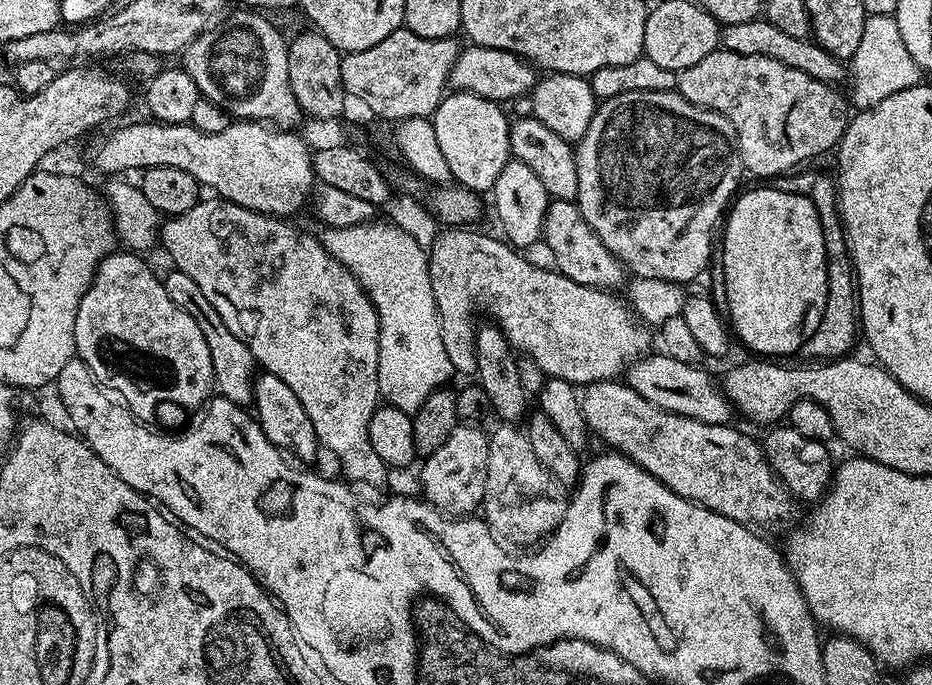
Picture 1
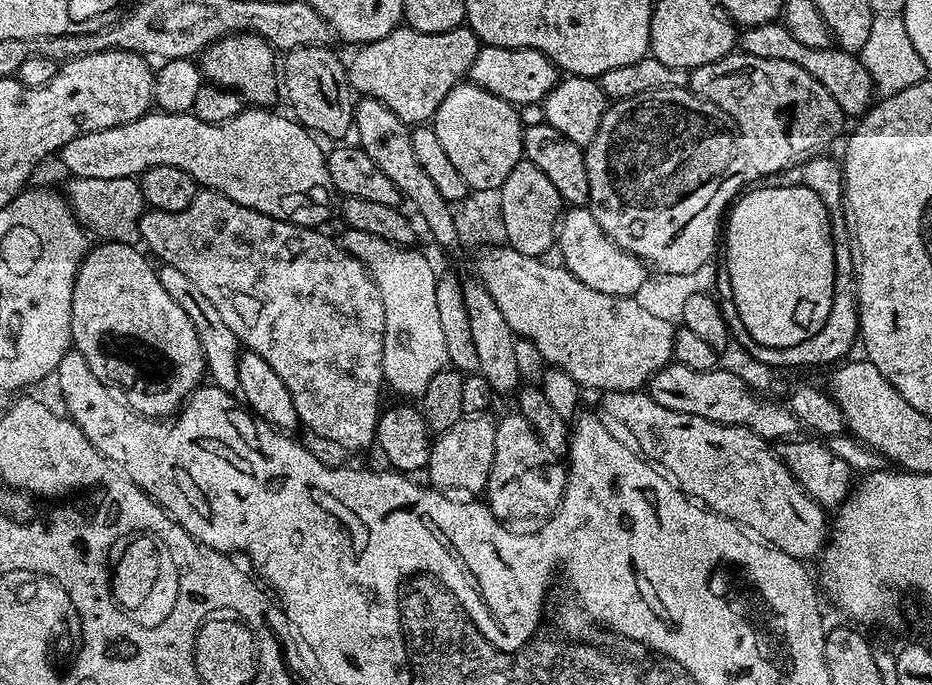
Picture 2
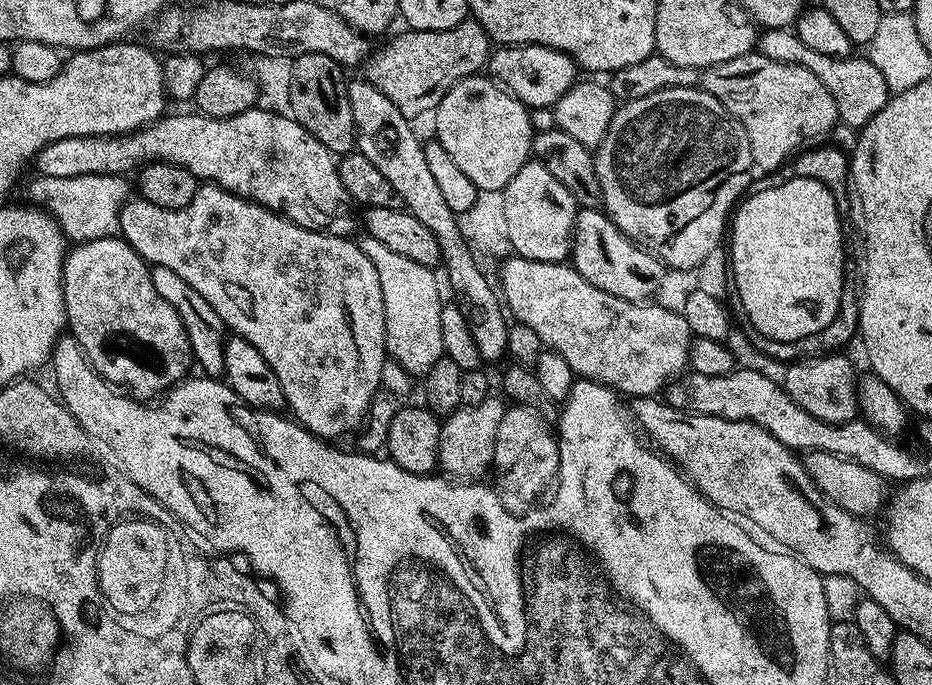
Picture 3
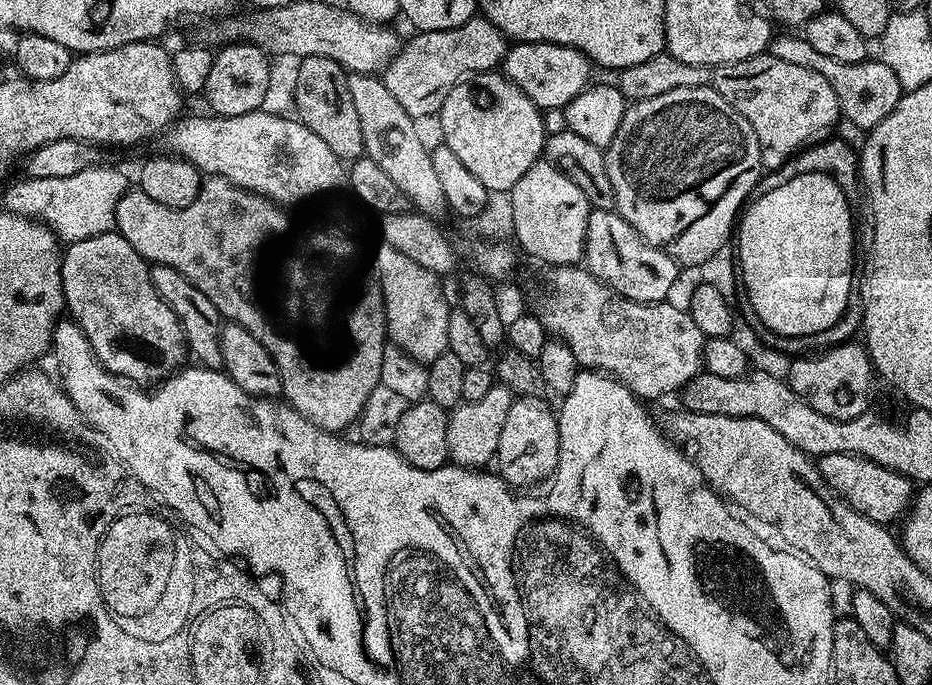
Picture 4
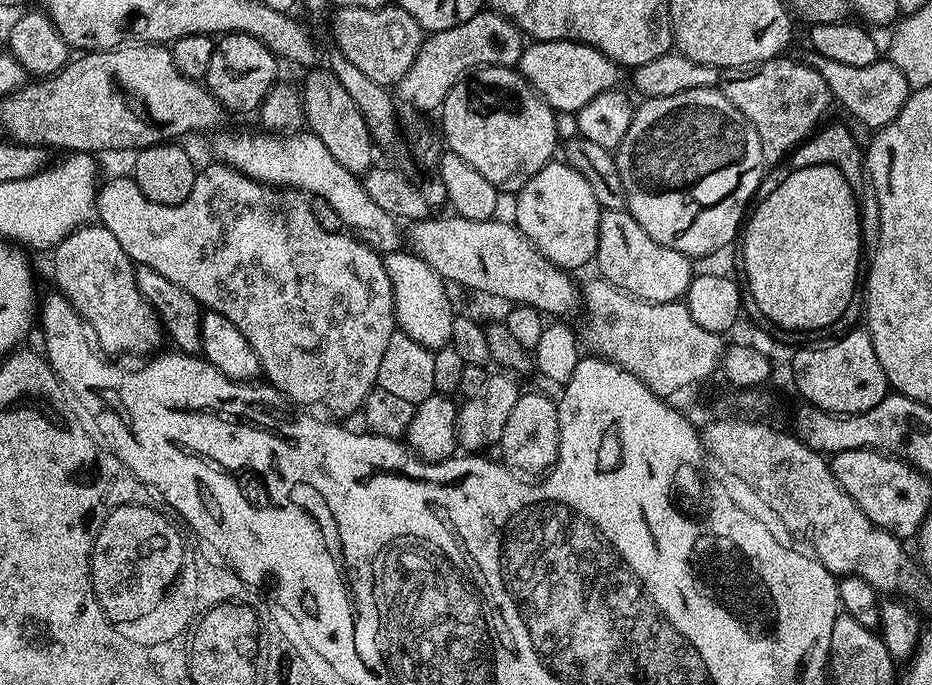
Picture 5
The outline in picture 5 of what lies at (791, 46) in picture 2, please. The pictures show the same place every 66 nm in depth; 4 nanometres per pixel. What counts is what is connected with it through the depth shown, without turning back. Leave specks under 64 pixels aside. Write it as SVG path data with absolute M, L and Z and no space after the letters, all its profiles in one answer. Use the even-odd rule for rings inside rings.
M809 51L807 63L816 69L826 82L831 99L836 100L856 120L861 120L871 130L879 130L894 122L907 102L910 89L906 82L906 74L898 70L887 58L877 58L870 66L846 66L843 62L830 62L830 58L822 58L816 52Z

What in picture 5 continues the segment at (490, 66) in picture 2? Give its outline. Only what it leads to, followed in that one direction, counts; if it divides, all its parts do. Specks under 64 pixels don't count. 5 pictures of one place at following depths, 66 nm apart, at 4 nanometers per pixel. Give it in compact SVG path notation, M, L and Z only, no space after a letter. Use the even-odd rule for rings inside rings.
M538 40L532 43L529 43L525 47L524 52L520 56L520 62L518 65L518 71L520 75L526 78L526 82L530 87L537 92L545 102L552 108L553 112L559 114L562 112L575 112L578 113L582 110L582 106L586 106L586 102L590 102L590 98L598 98L598 94L603 92L613 91L617 87L616 79L619 78L621 69L618 67L615 62L613 62L608 56L603 56L597 48L594 46L586 46L585 44L576 44L573 40Z

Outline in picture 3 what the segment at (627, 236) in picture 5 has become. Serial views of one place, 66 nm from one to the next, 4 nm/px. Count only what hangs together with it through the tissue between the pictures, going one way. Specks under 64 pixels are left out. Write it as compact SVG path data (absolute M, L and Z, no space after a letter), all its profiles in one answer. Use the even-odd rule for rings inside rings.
M581 207L577 211L570 237L570 264L590 286L598 286L598 290L606 290L606 294L633 302L647 301L666 271L665 265L652 253L623 236L599 207Z

